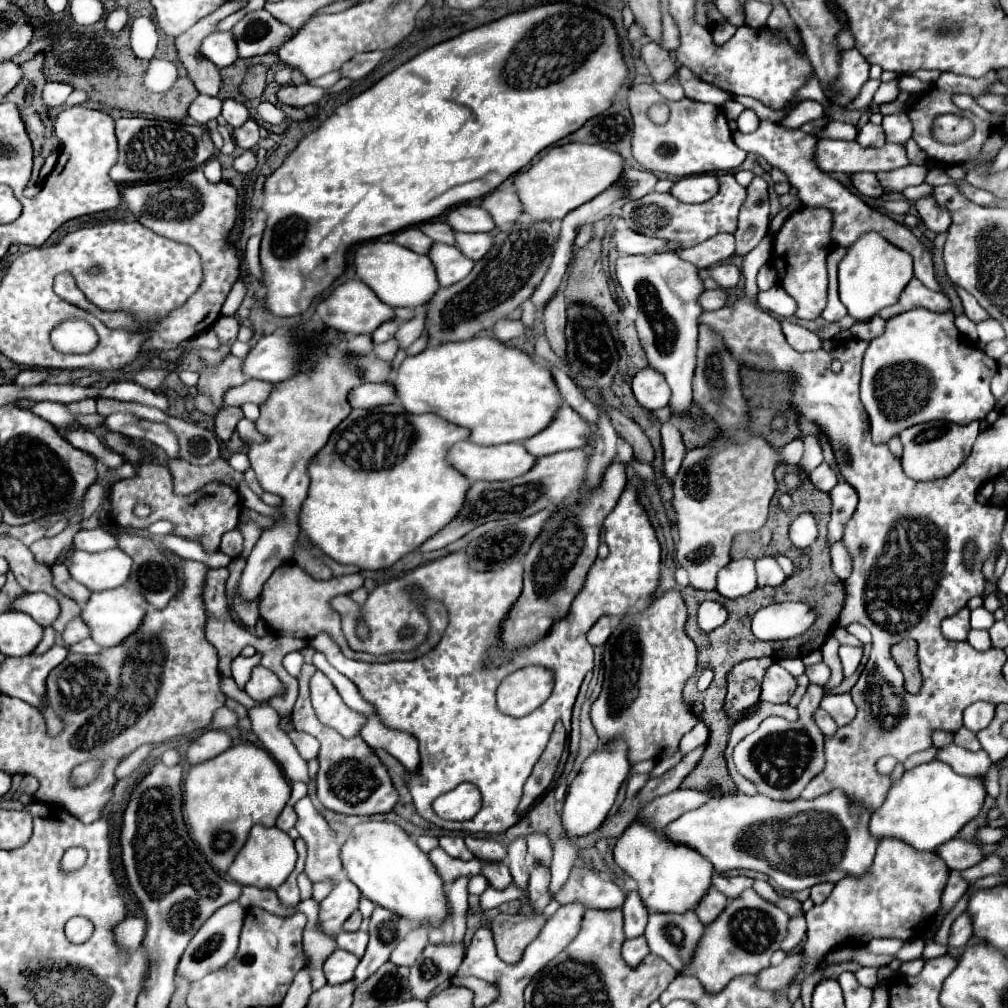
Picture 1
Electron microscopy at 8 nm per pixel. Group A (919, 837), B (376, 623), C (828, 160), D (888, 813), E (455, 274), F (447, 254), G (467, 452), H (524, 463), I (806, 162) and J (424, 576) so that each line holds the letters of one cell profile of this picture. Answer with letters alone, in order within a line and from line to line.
A D
B J
C
E F
G H
I

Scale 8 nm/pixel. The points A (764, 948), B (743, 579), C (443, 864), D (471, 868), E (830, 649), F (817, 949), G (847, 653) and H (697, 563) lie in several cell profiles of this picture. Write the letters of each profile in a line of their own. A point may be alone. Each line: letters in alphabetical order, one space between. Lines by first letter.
A
B
C D
E
F
G
H

